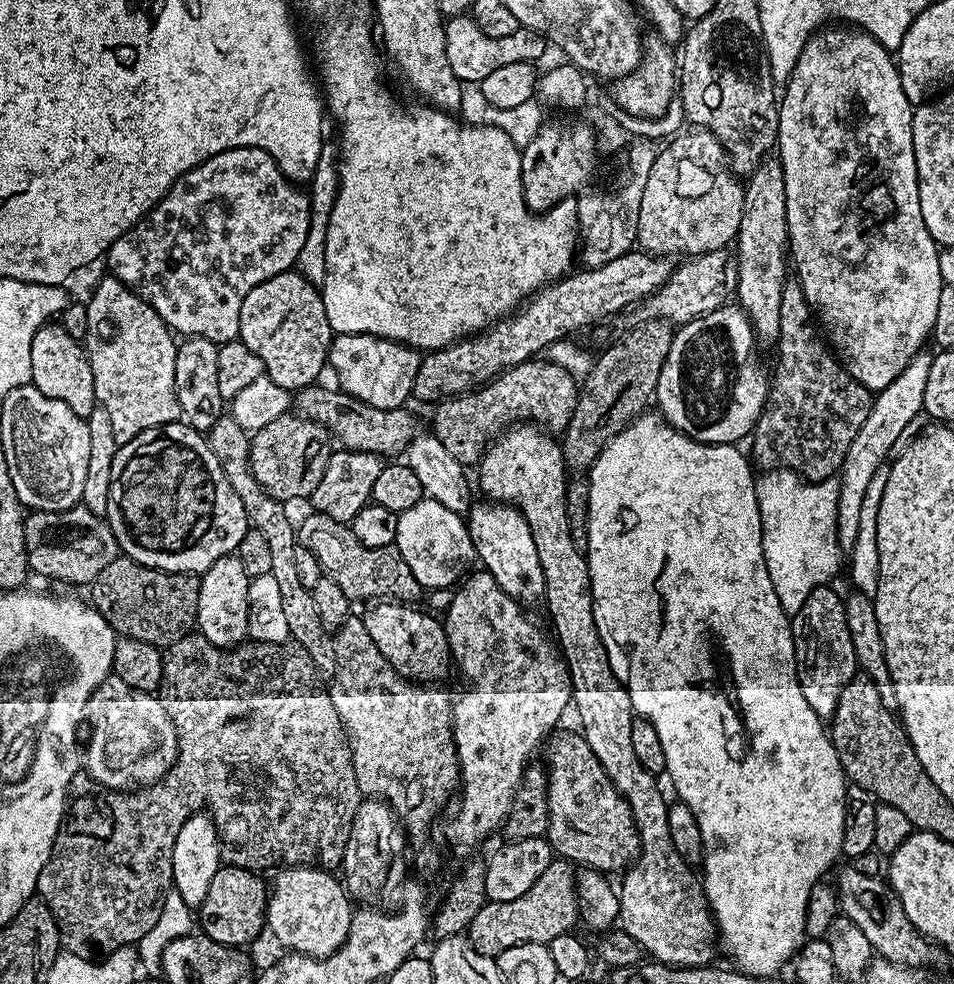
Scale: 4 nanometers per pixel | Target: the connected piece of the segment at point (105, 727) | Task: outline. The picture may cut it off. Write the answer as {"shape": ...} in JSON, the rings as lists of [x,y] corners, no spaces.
{"shape":[[[109,674],[88,699],[92,737],[86,748],[86,772],[104,790],[127,792],[147,788],[162,779],[176,762],[178,738],[174,722],[159,695],[126,686],[122,678]]]}

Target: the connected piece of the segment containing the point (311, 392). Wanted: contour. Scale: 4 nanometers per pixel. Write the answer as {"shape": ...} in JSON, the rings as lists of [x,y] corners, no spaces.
{"shape":[[[317,382],[307,388],[295,389],[294,408],[307,420],[313,420],[327,428],[331,439],[341,449],[349,452],[373,452],[376,456],[388,458],[391,452],[403,453],[413,436],[417,435],[416,420],[408,413],[407,407],[395,408],[389,412],[378,410],[366,402],[347,396],[342,390],[335,387],[323,388],[322,385],[323,383]]]}

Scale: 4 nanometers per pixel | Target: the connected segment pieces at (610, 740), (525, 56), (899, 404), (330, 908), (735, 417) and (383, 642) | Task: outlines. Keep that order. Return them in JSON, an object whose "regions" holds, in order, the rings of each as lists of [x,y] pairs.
{"regions":[[[[517,422],[509,425],[496,436],[481,453],[476,470],[478,484],[487,495],[489,501],[497,503],[512,503],[523,513],[534,536],[538,558],[542,562],[544,575],[543,599],[548,600],[548,616],[552,619],[551,631],[555,643],[564,657],[564,665],[568,667],[568,677],[572,680],[572,704],[576,716],[580,719],[578,725],[584,740],[594,750],[594,758],[606,770],[612,785],[622,794],[622,798],[630,806],[636,829],[640,835],[640,855],[631,861],[624,881],[618,884],[620,896],[619,927],[628,932],[641,949],[653,961],[660,961],[675,967],[698,967],[711,965],[716,948],[718,952],[718,933],[716,919],[712,917],[712,907],[704,893],[704,886],[699,875],[678,854],[674,841],[670,839],[670,818],[668,817],[669,801],[664,800],[660,788],[656,785],[657,777],[642,762],[638,762],[634,754],[634,745],[630,726],[634,719],[630,694],[625,681],[612,669],[608,652],[604,648],[602,638],[594,626],[594,610],[592,609],[592,583],[588,573],[588,561],[585,553],[576,547],[570,538],[568,511],[565,508],[565,490],[568,481],[568,469],[564,462],[563,445],[538,424],[533,422]]],[[[471,15],[451,17],[445,23],[446,53],[450,60],[450,67],[461,82],[479,82],[485,80],[494,70],[501,66],[510,66],[510,62],[526,62],[527,64],[539,61],[543,54],[546,41],[539,32],[531,32],[528,28],[521,28],[510,38],[486,38],[482,30],[472,20]]],[[[921,350],[902,370],[902,374],[898,374],[898,378],[894,378],[894,382],[886,386],[886,390],[875,393],[870,414],[866,422],[862,422],[862,430],[854,434],[854,442],[850,442],[850,450],[846,450],[846,458],[838,473],[840,493],[837,506],[837,542],[841,549],[851,550],[858,538],[862,498],[866,496],[866,486],[870,486],[870,478],[874,478],[874,474],[881,471],[883,464],[880,463],[893,455],[892,447],[911,426],[912,419],[924,412],[923,391],[926,390],[926,378],[929,377],[932,358],[931,351]]],[[[284,866],[276,876],[276,892],[268,898],[266,913],[266,928],[278,943],[288,952],[300,952],[303,956],[329,956],[346,942],[350,934],[350,922],[354,911],[353,901],[350,899],[343,883],[336,880],[331,871],[320,866]]],[[[725,306],[699,316],[689,324],[679,325],[672,337],[670,354],[666,354],[662,374],[658,374],[654,404],[660,407],[657,408],[659,415],[671,428],[677,428],[682,434],[703,444],[739,445],[740,439],[744,435],[745,439],[755,429],[768,400],[770,372],[760,365],[756,357],[756,344],[758,337],[752,331],[752,323],[739,306]]],[[[376,602],[372,606],[368,613],[363,613],[362,619],[366,626],[366,634],[370,634],[382,658],[386,658],[386,662],[390,662],[390,666],[394,666],[397,674],[405,680],[440,682],[448,672],[448,664],[450,668],[453,663],[443,623],[435,615],[427,616],[426,613],[412,608],[416,606],[411,603]]]]}

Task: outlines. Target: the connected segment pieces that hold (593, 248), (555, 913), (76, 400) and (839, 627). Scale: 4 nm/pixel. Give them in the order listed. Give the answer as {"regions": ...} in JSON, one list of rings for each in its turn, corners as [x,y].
{"regions":[[[[638,142],[634,145],[631,143],[626,150],[626,153],[628,152],[626,170],[629,175],[622,186],[615,191],[586,190],[577,197],[578,256],[581,262],[583,260],[585,263],[583,264],[585,267],[601,268],[635,247],[639,207],[642,204],[642,195],[650,169],[656,161],[657,151],[657,147],[648,142]]],[[[554,858],[550,862],[550,866],[546,866],[546,870],[542,870],[542,878],[538,878],[538,882],[534,882],[534,886],[530,886],[530,890],[526,890],[526,894],[522,894],[522,898],[514,898],[511,902],[488,900],[484,903],[482,910],[478,910],[478,914],[474,914],[474,918],[466,930],[467,939],[471,940],[472,947],[477,948],[482,954],[495,958],[502,954],[502,950],[510,950],[510,946],[547,945],[554,938],[569,935],[575,929],[572,927],[578,924],[578,917],[582,912],[576,889],[577,873],[571,867],[573,868],[573,865],[567,859]]],[[[47,322],[34,335],[31,343],[30,361],[33,376],[31,384],[46,398],[58,398],[58,402],[66,402],[74,414],[87,417],[97,408],[94,394],[94,370],[90,370],[88,354],[79,340],[70,338],[66,330],[58,322]]],[[[832,588],[814,589],[802,603],[798,614],[790,620],[796,647],[796,673],[802,694],[806,702],[810,702],[810,710],[825,722],[831,721],[842,690],[858,672],[854,642],[850,642],[850,630],[846,626],[844,596]]]]}

